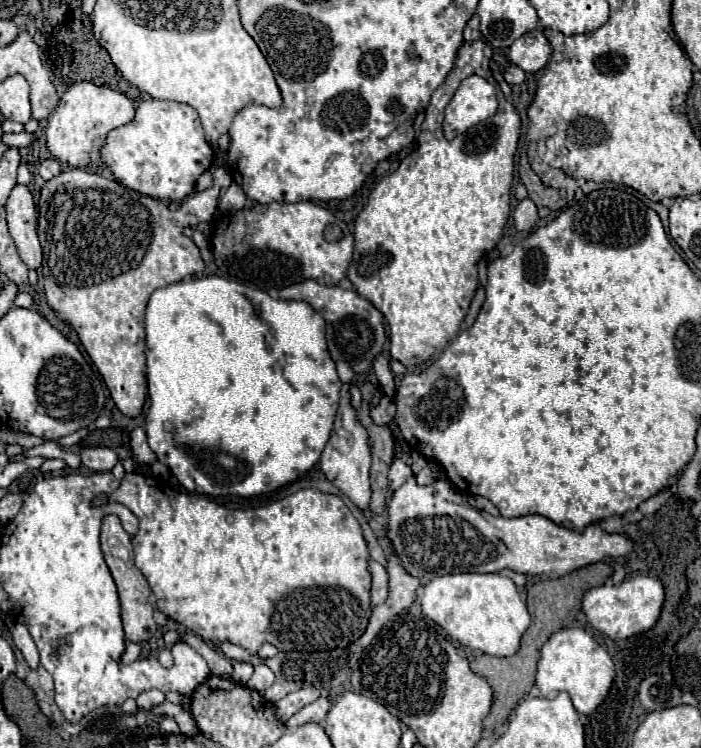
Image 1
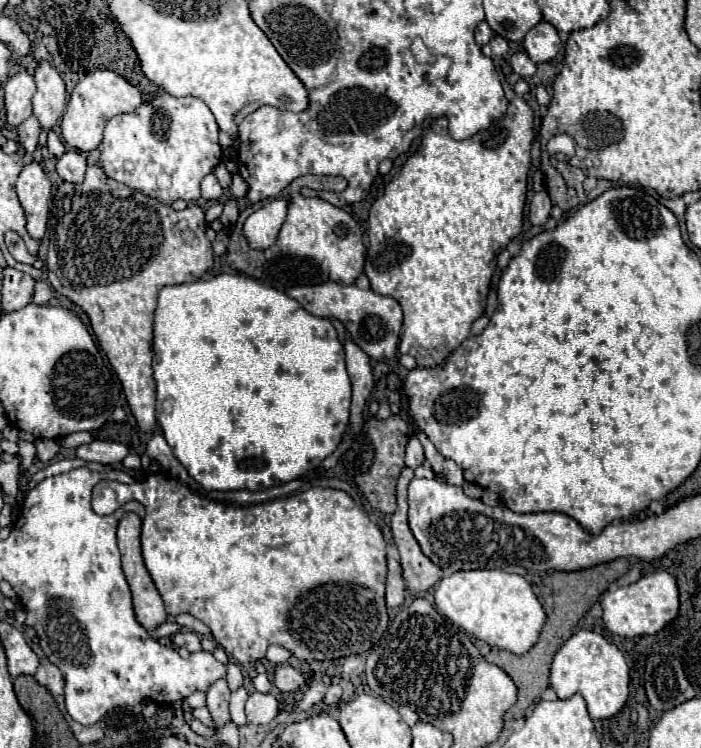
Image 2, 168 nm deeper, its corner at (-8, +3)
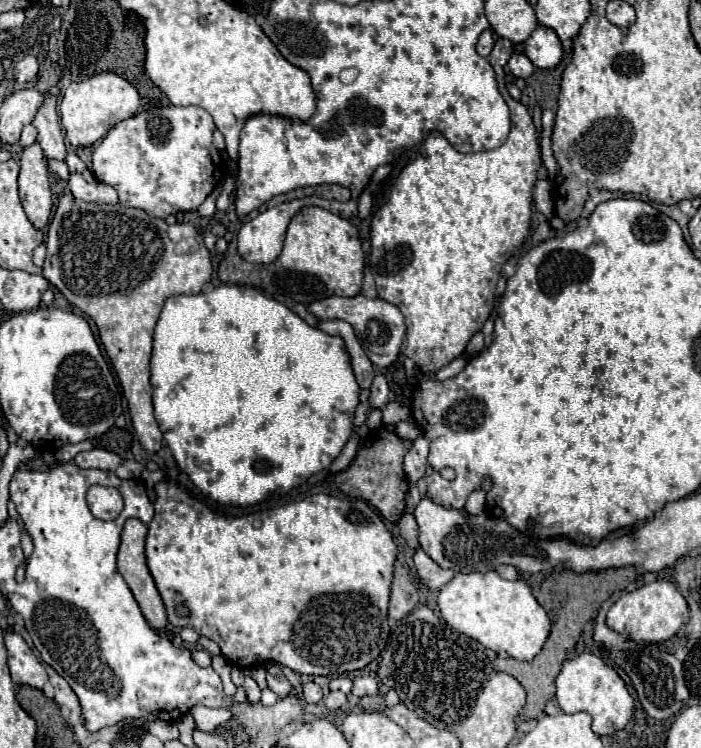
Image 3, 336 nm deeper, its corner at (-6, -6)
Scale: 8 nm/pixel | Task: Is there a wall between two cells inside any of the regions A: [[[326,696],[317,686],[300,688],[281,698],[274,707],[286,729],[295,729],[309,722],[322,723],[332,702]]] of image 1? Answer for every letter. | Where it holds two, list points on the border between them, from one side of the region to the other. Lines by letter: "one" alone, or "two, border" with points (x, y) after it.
A: two, border (324, 695), (303, 705), (284, 722)

